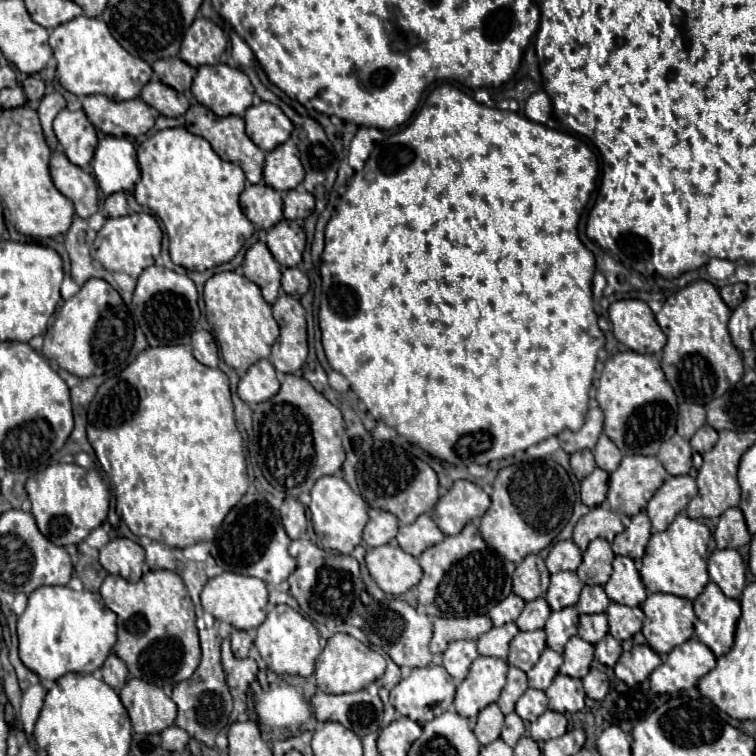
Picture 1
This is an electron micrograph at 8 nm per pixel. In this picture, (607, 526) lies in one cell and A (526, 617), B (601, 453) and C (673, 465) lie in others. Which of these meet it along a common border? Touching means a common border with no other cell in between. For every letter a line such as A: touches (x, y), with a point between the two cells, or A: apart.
A: apart
B: apart
C: apart

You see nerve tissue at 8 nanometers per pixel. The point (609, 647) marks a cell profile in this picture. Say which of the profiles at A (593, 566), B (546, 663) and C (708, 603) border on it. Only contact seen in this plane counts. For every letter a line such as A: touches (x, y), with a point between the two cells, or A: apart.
A: apart
B: apart
C: apart

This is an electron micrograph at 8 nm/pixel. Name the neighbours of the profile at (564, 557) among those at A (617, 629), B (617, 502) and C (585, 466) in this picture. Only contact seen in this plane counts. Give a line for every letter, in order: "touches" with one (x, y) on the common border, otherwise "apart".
A: apart
B: apart
C: apart

